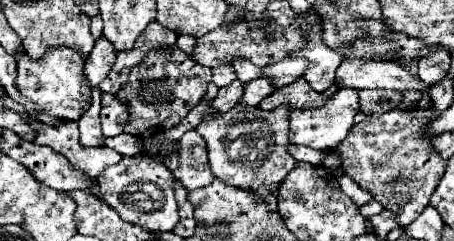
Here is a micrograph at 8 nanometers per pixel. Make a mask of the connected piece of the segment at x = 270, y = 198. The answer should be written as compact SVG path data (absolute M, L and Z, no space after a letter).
M235 105L231 113L219 117L203 119L195 131L205 139L209 151L211 173L227 185L253 191L263 197L269 211L277 211L277 187L283 177L293 169L295 161L287 153L289 145L289 113L291 109L281 107L277 111L247 109L245 105Z

